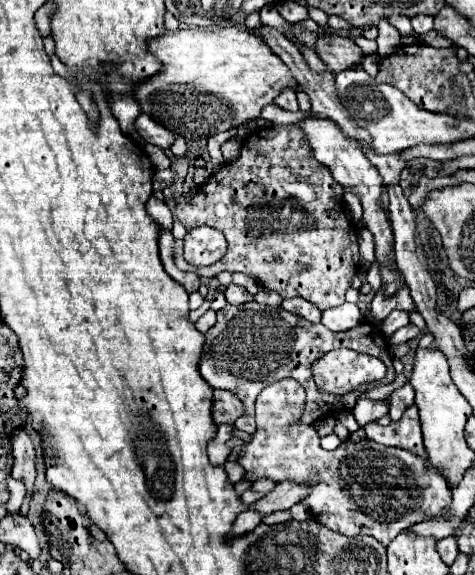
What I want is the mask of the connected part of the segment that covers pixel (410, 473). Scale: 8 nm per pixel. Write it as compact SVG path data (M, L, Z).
M270 390L268 396L264 394L260 398L260 406L268 408L262 410L264 414L256 416L258 430L254 432L252 442L242 446L244 456L238 462L244 466L248 480L272 478L282 482L290 478L304 484L310 472L316 470L320 474L320 484L316 484L310 490L310 496L302 500L312 510L314 518L334 532L344 536L366 534L384 546L388 546L398 532L414 526L416 522L448 516L448 500L452 500L452 492L444 478L438 478L428 470L422 456L404 448L382 446L372 440L362 440L358 444L346 440L334 452L326 452L320 448L320 436L316 430L298 422L300 414L296 416L292 412L290 418L286 418L286 410L284 416L280 408L274 410L278 404L276 396L278 394Z

